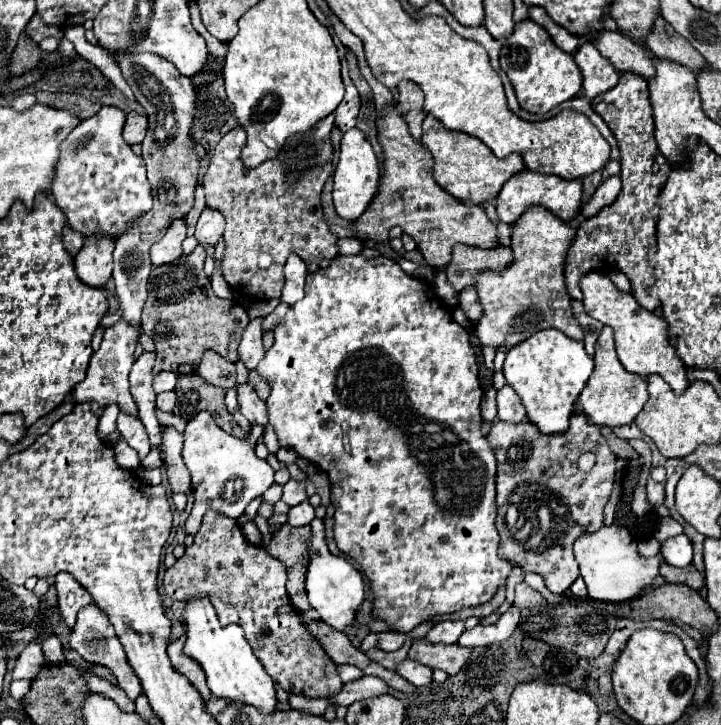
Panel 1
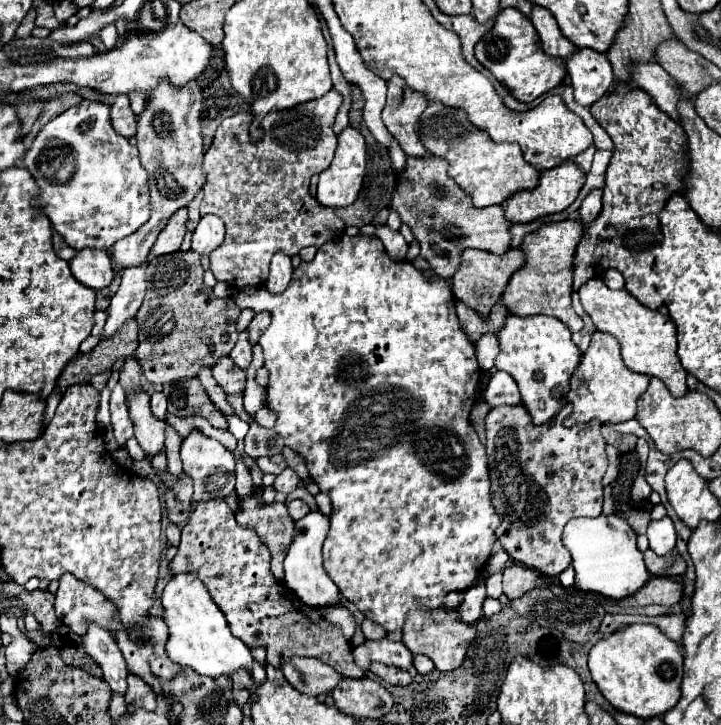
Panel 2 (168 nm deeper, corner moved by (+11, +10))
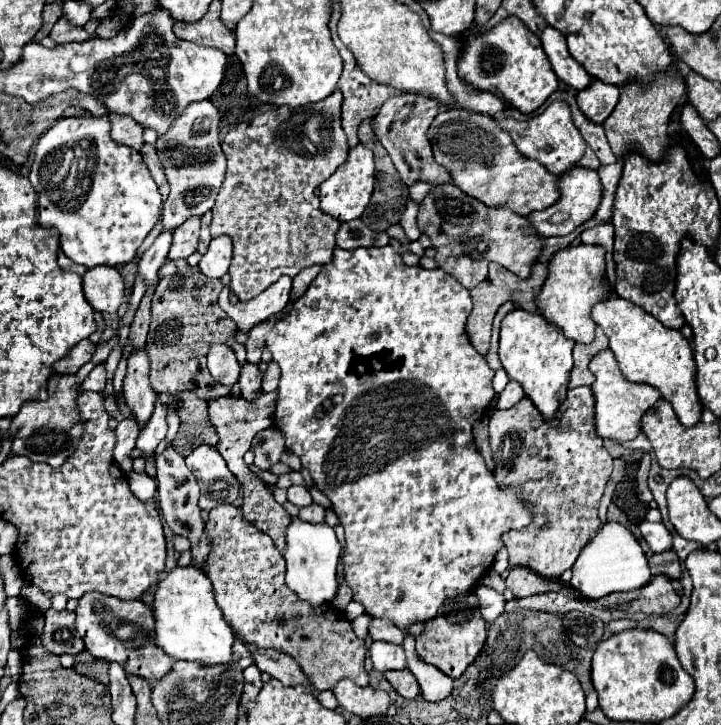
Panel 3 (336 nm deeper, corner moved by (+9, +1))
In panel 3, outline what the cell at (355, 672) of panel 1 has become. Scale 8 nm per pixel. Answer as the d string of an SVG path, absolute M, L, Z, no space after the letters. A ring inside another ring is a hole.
M374 641L370 647L370 659L376 671L390 671L390 669L404 669L406 657L402 645L394 645L388 641Z

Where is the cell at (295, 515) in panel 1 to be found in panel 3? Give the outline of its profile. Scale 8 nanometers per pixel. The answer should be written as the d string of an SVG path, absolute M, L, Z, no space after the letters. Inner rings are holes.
M312 503L308 507L302 507L300 509L300 515L298 515L302 521L308 521L308 523L324 523L324 517L326 517L326 509Z

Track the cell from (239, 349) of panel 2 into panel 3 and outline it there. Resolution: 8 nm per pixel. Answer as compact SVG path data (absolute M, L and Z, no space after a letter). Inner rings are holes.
M246 363L240 371L240 379L238 379L238 385L240 385L240 393L246 401L254 401L260 393L262 393L262 373L258 369L258 365L252 365L252 363Z

